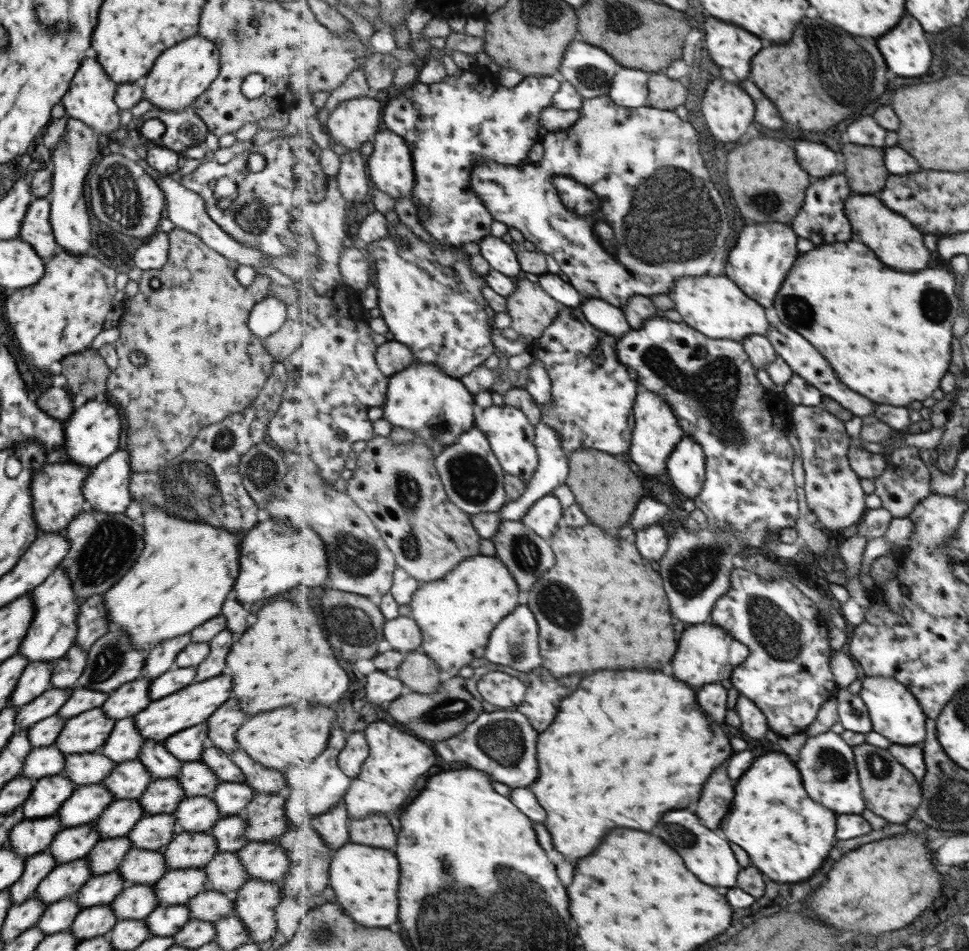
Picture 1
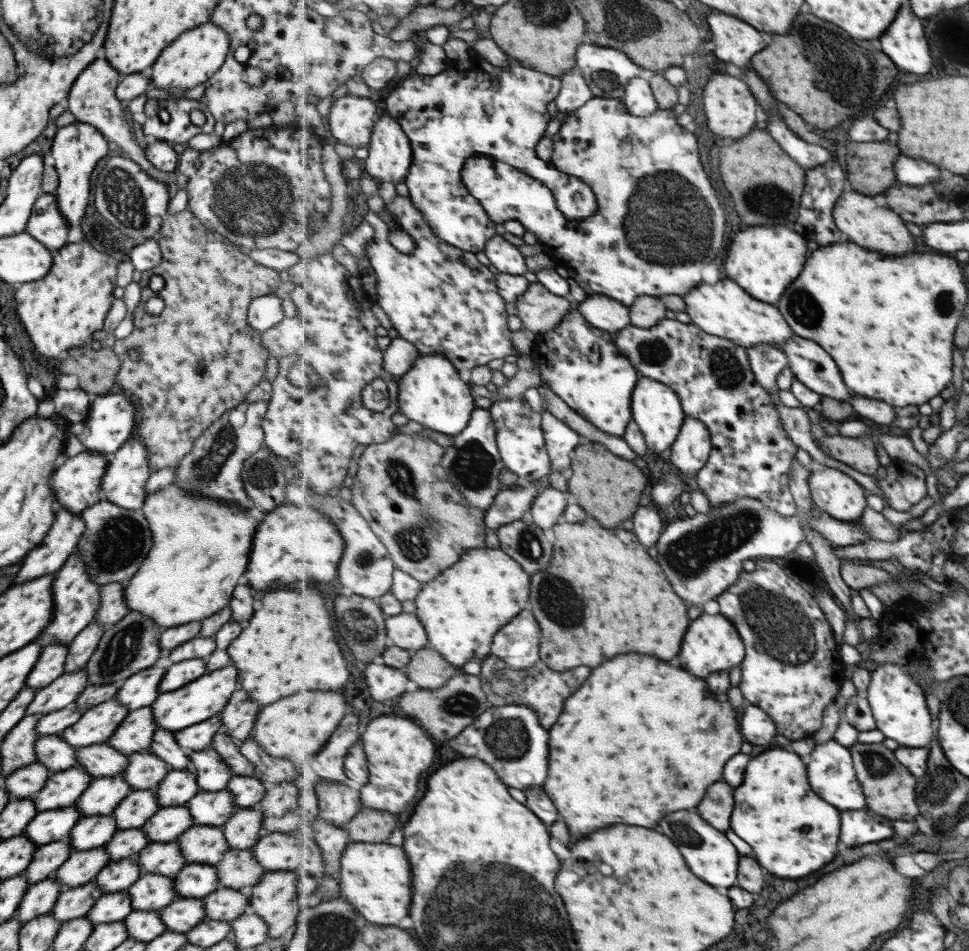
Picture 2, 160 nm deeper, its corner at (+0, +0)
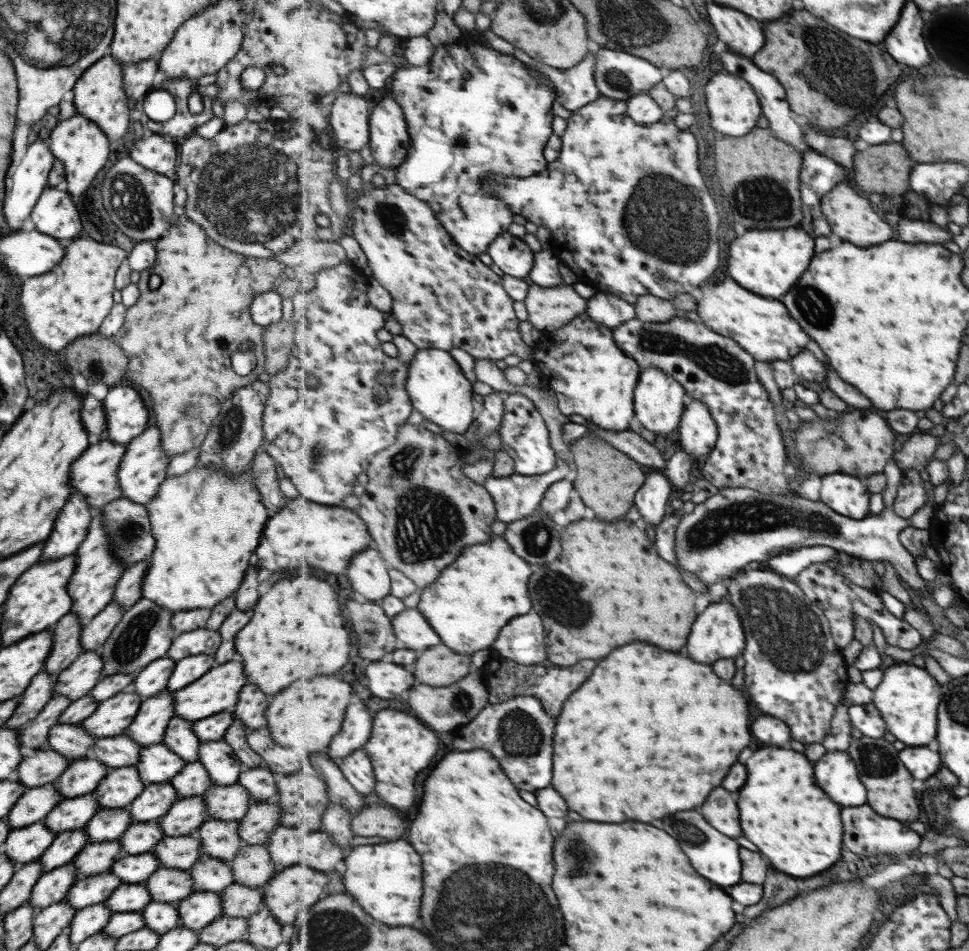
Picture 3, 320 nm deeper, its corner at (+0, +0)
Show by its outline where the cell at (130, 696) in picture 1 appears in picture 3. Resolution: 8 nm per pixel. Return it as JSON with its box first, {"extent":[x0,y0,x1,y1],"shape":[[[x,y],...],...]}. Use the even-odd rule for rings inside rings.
{"extent":[131,657,175,698],"shape":[[[163,657],[137,671],[131,680],[131,684],[135,688],[134,694],[147,698],[147,696],[155,696],[157,692],[161,692],[163,688],[166,688],[174,665],[175,661]]]}

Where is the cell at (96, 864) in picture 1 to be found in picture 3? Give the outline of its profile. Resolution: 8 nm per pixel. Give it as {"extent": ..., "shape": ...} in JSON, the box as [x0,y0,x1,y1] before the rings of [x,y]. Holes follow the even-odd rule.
{"extent":[118,821,164,856],"shape":[[[158,821],[132,823],[118,838],[123,853],[133,856],[151,852],[164,837]]]}

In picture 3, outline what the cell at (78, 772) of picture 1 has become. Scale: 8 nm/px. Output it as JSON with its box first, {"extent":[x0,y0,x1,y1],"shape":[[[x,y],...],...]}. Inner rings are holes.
{"extent":[86,735,140,770],"shape":[[[127,735],[96,738],[87,750],[86,758],[99,760],[109,770],[117,767],[135,766],[139,759],[140,744]]]}

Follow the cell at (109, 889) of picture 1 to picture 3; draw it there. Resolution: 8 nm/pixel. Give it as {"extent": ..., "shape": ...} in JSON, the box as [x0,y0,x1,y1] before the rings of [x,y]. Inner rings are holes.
{"extent":[108,852,159,884],"shape":[[[151,852],[133,856],[125,854],[111,865],[108,872],[117,876],[122,883],[143,884],[159,866],[159,861]]]}

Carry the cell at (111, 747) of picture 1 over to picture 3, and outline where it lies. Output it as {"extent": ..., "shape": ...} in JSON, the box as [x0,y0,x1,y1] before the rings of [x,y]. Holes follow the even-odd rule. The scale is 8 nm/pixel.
{"extent":[124,690,173,747],"shape":[[[161,690],[159,694],[141,702],[137,714],[124,734],[141,747],[161,743],[165,727],[173,716],[173,696],[169,690]]]}

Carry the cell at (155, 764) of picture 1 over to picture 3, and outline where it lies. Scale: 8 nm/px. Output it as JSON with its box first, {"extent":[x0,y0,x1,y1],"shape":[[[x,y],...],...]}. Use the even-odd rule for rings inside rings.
{"extent":[161,716,201,763],"shape":[[[172,716],[165,727],[164,738],[161,739],[161,743],[185,763],[197,761],[198,746],[201,743],[191,730],[192,723],[179,716]]]}

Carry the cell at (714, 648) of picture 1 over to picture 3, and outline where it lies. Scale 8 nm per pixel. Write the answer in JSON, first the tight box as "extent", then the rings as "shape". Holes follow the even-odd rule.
{"extent":[687,599,746,664],"shape":[[[720,599],[718,602],[709,604],[702,613],[699,613],[699,620],[696,620],[691,640],[687,642],[689,656],[703,664],[713,664],[721,658],[731,658],[744,655],[746,650],[746,633],[741,622],[739,609],[731,602]]]}

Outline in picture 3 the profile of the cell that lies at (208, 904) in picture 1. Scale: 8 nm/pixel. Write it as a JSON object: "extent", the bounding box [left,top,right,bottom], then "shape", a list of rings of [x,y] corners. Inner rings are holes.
{"extent":[220,882,263,918],"shape":[[[235,882],[221,890],[220,895],[225,917],[247,918],[255,914],[263,904],[262,894],[256,888],[249,888]]]}

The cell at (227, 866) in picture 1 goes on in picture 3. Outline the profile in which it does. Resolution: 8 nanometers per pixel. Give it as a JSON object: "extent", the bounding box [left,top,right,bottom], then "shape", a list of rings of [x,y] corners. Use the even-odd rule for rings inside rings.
{"extent":[227,844,278,888],"shape":[[[242,844],[235,856],[227,863],[234,882],[249,888],[260,887],[278,870],[265,845]]]}

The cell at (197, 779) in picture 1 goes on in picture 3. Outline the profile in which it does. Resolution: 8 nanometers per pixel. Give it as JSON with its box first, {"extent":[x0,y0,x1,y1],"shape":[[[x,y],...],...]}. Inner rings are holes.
{"extent":[197,740,242,786],"shape":[[[223,740],[200,743],[197,761],[208,772],[213,785],[229,786],[237,783],[242,764],[233,749]]]}

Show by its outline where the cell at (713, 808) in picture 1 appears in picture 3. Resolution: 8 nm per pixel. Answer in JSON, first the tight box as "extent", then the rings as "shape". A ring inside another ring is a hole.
{"extent":[701,788,743,838],"shape":[[[717,788],[715,792],[711,792],[711,800],[707,800],[707,804],[703,804],[701,812],[725,836],[731,836],[731,838],[743,836],[741,820],[739,820],[739,806],[729,790]]]}

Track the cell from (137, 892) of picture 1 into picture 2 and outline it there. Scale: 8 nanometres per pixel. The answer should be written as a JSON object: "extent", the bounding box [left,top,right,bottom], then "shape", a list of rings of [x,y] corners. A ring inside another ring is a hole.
{"extent":[127,872,177,911],"shape":[[[143,872],[140,877],[127,888],[133,911],[158,911],[177,898],[172,877],[161,874]]]}

